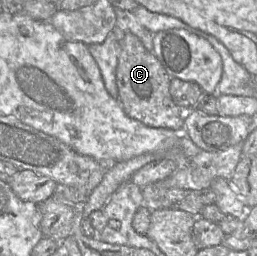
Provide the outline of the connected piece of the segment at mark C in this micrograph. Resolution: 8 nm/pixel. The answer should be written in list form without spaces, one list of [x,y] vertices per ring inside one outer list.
[[[120,31],[120,54],[118,58],[116,80],[118,99],[125,113],[153,128],[167,128],[182,132],[184,113],[170,95],[170,80],[166,69],[153,52],[148,51],[141,40],[130,32]]]

